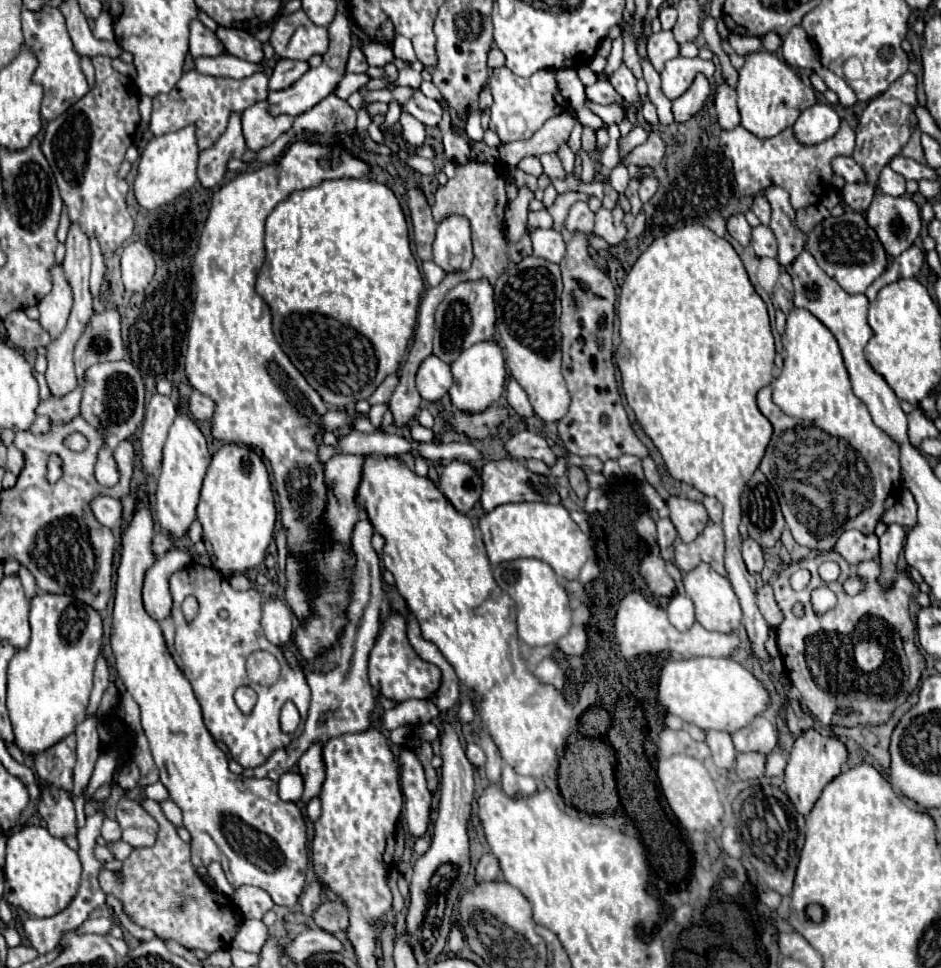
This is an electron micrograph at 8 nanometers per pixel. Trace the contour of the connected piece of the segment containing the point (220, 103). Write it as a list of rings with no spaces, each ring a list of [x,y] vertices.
[[[189,70],[181,76],[181,80],[175,84],[175,88],[169,94],[157,94],[153,98],[153,112],[151,112],[149,130],[153,136],[163,136],[167,132],[179,130],[187,124],[193,124],[199,150],[207,150],[225,132],[229,116],[233,112],[241,114],[245,108],[265,100],[267,92],[269,92],[267,76],[261,72],[257,72],[249,78],[243,78],[243,80],[233,80],[233,78],[205,76],[197,70]]]

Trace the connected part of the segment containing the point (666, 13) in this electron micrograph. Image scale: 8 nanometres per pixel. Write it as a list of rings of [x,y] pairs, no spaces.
[[[673,6],[663,8],[663,10],[659,12],[659,20],[661,20],[661,26],[663,26],[665,30],[671,30],[673,24],[675,24],[675,20],[677,20],[677,10],[675,10]]]

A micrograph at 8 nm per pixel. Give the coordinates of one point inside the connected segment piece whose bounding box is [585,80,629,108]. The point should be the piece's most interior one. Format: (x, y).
(602, 92)

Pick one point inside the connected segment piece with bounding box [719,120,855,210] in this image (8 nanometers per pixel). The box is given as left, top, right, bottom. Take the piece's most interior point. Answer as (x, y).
(805, 172)

